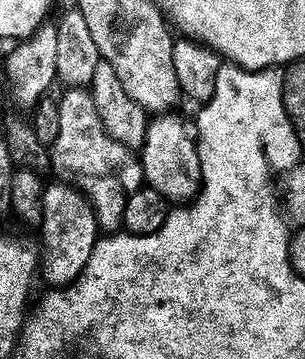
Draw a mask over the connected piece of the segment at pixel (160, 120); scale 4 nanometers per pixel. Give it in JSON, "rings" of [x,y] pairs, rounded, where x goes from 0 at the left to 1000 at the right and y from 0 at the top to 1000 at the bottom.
{"rings":[[[528,315],[489,337],[459,437],[482,521],[505,526],[557,568],[620,568],[656,543],[669,487],[652,404],[584,326],[567,315]]]}

